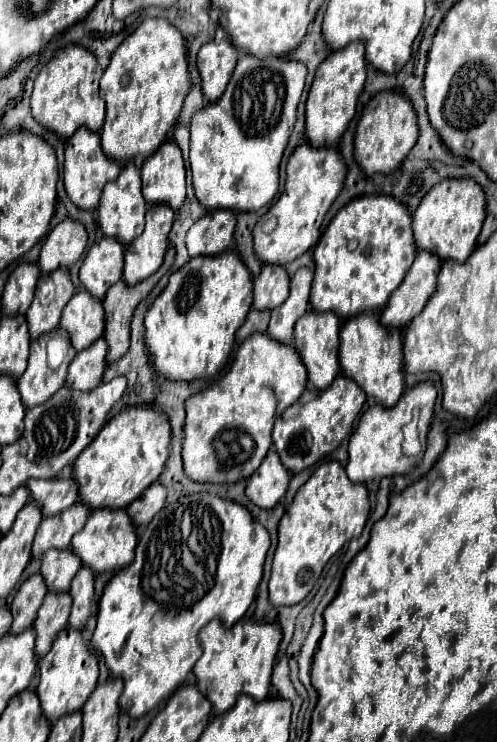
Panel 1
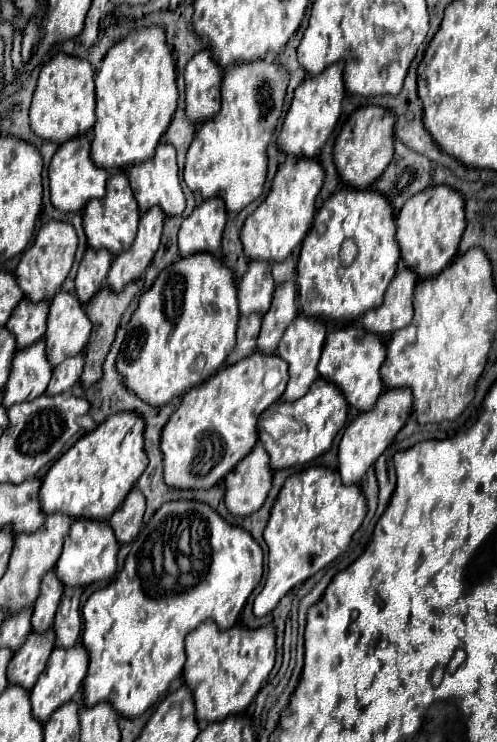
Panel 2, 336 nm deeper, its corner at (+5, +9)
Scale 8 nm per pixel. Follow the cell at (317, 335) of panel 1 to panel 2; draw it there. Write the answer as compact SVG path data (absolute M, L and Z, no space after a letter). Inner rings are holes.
M299 314L295 318L295 322L287 326L287 330L279 342L279 348L277 348L279 356L289 364L289 382L287 382L285 394L281 396L283 402L293 402L293 400L301 398L303 394L307 394L311 384L319 378L317 362L321 358L325 336L327 336L327 332L325 332L323 322L319 322L319 318L307 318L305 314Z

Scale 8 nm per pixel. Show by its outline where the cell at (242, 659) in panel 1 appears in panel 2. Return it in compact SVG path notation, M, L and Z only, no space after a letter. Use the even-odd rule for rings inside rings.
M207 620L187 636L185 654L187 662L183 666L183 680L193 694L195 716L197 720L217 722L243 712L267 682L275 664L275 628L219 630L215 622Z

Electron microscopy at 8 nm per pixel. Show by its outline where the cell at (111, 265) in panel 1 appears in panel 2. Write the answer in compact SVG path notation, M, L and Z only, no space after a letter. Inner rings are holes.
M87 248L75 276L75 294L81 304L87 304L103 288L109 266L111 254L107 254L107 250Z

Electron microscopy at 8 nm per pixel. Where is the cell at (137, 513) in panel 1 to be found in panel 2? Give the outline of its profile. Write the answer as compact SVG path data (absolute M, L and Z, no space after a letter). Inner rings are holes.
M133 488L131 494L125 498L125 502L119 506L119 510L115 510L115 514L109 518L109 526L113 528L119 544L127 544L139 534L143 512L145 512L145 498L143 494L139 494L137 488Z

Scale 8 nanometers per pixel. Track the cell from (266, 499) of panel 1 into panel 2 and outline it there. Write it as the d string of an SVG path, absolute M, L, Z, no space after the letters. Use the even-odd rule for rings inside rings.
M255 446L225 476L225 506L233 516L249 516L257 512L271 488L271 470L267 470L267 452Z

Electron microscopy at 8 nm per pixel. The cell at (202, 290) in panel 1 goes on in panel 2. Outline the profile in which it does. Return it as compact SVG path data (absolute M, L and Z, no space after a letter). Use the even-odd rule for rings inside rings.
M199 252L177 260L167 266L155 280L155 284L141 296L139 308L133 312L127 324L127 336L121 344L115 368L123 378L123 384L151 406L163 406L175 396L183 396L189 388L199 386L225 362L227 354L235 346L239 308L235 276L227 270L223 260L217 260L209 252Z

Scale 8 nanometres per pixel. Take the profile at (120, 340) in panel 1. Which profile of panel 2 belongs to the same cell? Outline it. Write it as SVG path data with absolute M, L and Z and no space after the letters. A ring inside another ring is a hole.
M137 280L137 282L129 284L129 286L125 286L125 290L119 292L119 294L111 292L109 288L103 288L103 290L99 290L99 294L95 294L95 298L91 298L91 302L85 306L85 312L87 312L89 320L93 322L93 330L91 330L89 342L87 342L87 346L85 346L85 370L83 370L83 374L81 374L81 386L83 386L83 388L93 386L93 384L101 378L101 374L103 374L103 372L101 372L101 366L103 366L103 360L105 360L105 356L107 356L107 350L111 348L111 342L115 340L115 330L117 330L117 326L119 326L119 322L121 322L121 316L123 316L123 312L127 310L127 306L131 304L133 296L141 290L141 286L143 286L143 282Z

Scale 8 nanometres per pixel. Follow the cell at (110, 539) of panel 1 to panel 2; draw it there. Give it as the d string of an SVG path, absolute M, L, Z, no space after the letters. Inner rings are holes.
M85 518L73 520L63 542L63 554L55 566L55 574L65 586L73 588L87 586L97 580L107 580L117 570L117 550L119 544L115 542L115 534L107 522L91 522Z

